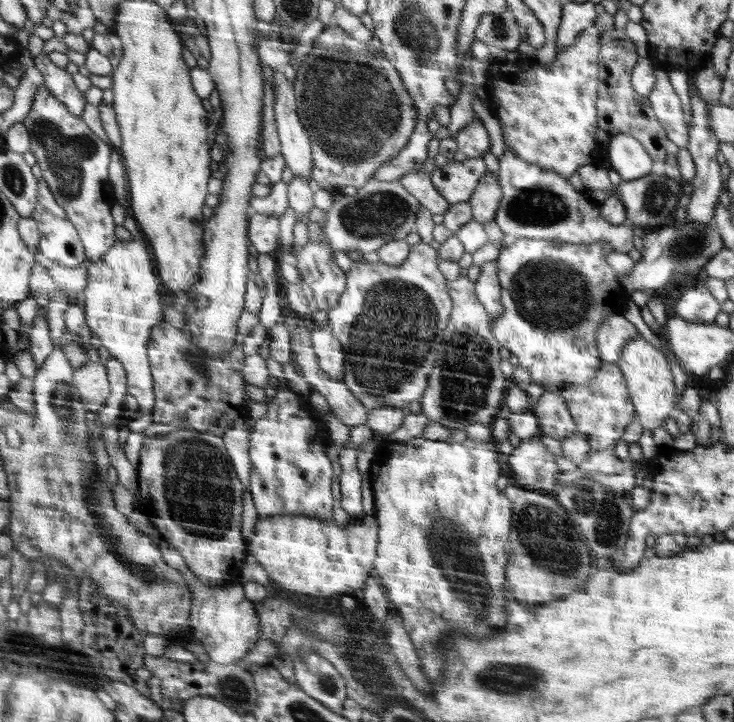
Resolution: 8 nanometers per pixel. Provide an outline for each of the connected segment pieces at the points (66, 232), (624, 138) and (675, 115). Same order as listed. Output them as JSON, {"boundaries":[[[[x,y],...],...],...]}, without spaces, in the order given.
{"boundaries":[[[[45,179],[39,182],[39,205],[32,217],[38,221],[42,235],[40,250],[50,260],[74,269],[81,264],[86,264],[89,258],[79,229],[68,216],[67,209],[56,200],[56,194],[52,193],[52,188]]],[[[627,134],[611,135],[607,145],[607,152],[611,168],[620,175],[622,181],[643,179],[652,174],[652,163],[655,160],[643,147],[643,144],[636,140],[636,137]]],[[[656,67],[656,85],[649,96],[649,104],[667,137],[679,148],[687,148],[688,127],[684,122],[681,102],[671,86],[668,70]]]]}

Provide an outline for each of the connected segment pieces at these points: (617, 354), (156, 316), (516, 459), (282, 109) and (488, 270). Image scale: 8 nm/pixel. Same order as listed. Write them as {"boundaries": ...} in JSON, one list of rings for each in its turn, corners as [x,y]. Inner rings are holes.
{"boundaries":[[[[614,313],[598,327],[595,339],[599,357],[604,362],[616,363],[621,357],[622,349],[639,332],[626,320],[622,313]]],[[[139,239],[136,241],[118,241],[112,250],[100,260],[89,265],[90,282],[85,291],[85,308],[87,319],[95,335],[98,335],[104,346],[125,368],[127,391],[136,398],[140,414],[151,414],[155,403],[151,364],[147,355],[150,332],[155,324],[163,321],[162,304],[160,303],[161,283],[152,267],[152,255],[148,253],[148,244]]],[[[539,437],[532,439],[523,439],[511,454],[507,455],[507,462],[512,468],[511,479],[524,487],[537,488],[538,490],[553,491],[556,493],[559,489],[555,488],[556,479],[559,474],[558,465],[554,461],[555,456],[548,451]]],[[[279,69],[274,70],[272,77],[276,85],[274,116],[281,144],[281,155],[294,175],[312,184],[311,144],[296,111],[294,88]]],[[[490,260],[479,267],[482,268],[482,274],[476,279],[476,296],[479,296],[480,304],[483,304],[491,322],[496,322],[503,314],[497,260]]]]}

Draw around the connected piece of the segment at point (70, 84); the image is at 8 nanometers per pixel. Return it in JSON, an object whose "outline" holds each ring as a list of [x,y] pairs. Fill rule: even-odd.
{"outline":[[[41,53],[35,58],[37,68],[44,74],[46,85],[51,93],[62,100],[72,114],[83,117],[89,106],[87,95],[78,90],[74,82],[74,73],[67,68],[60,68],[52,62],[48,54]]]}

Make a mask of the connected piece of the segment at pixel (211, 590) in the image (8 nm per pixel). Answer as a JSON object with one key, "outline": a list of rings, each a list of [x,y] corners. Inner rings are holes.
{"outline":[[[188,578],[188,584],[192,584],[192,596],[196,596],[190,622],[193,636],[200,641],[210,661],[216,664],[236,664],[262,637],[262,627],[260,627],[262,621],[260,621],[256,605],[242,596],[240,586],[234,585],[234,588],[210,587],[196,582],[194,578]]]}

